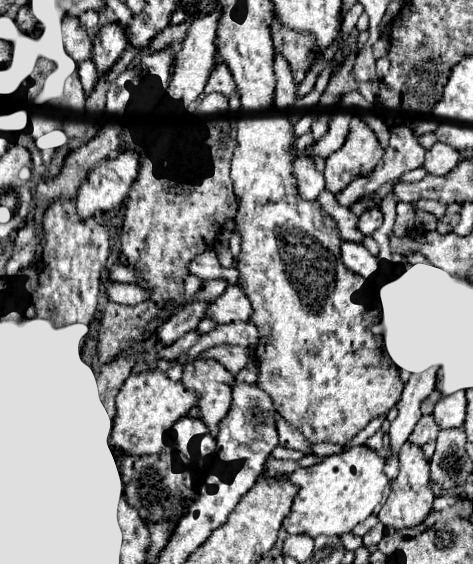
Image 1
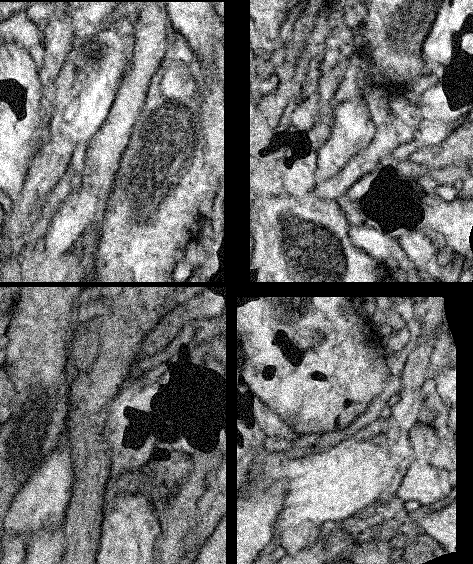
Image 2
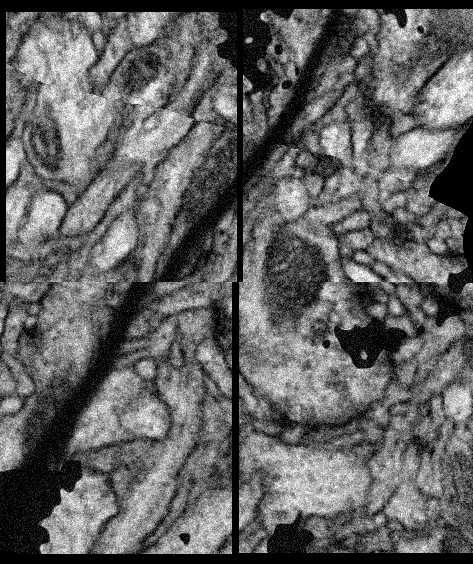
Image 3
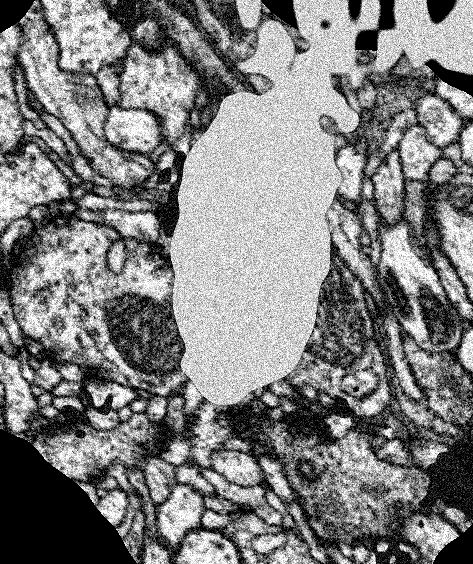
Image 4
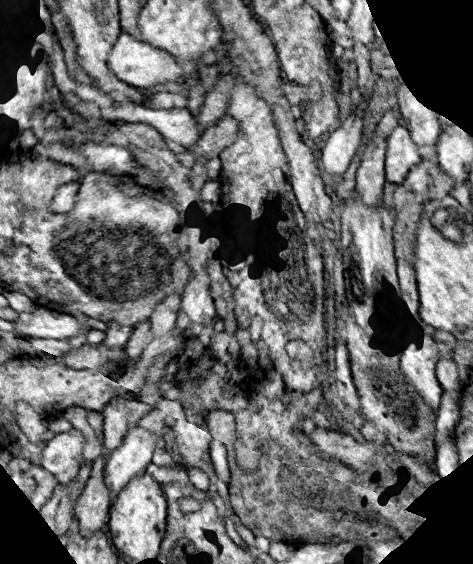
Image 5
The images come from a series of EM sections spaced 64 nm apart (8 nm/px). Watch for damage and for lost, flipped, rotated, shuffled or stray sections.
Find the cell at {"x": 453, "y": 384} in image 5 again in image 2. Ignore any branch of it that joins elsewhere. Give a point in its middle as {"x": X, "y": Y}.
{"x": 36, "y": 12}

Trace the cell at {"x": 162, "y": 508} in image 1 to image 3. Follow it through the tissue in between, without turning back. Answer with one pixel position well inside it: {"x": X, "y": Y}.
{"x": 131, "y": 450}

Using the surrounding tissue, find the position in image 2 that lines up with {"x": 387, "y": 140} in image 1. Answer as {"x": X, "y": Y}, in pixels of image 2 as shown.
{"x": 378, "y": 119}

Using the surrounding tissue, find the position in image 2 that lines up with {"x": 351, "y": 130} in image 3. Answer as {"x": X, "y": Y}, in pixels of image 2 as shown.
{"x": 366, "y": 102}

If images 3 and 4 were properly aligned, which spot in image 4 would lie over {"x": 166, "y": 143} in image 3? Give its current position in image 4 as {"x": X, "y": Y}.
{"x": 394, "y": 288}

